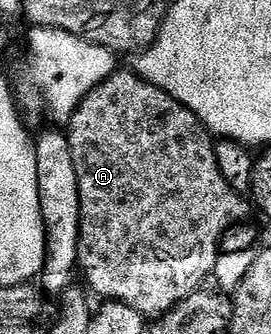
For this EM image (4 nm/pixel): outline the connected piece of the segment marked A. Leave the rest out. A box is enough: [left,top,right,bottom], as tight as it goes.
[65,69,248,317]

